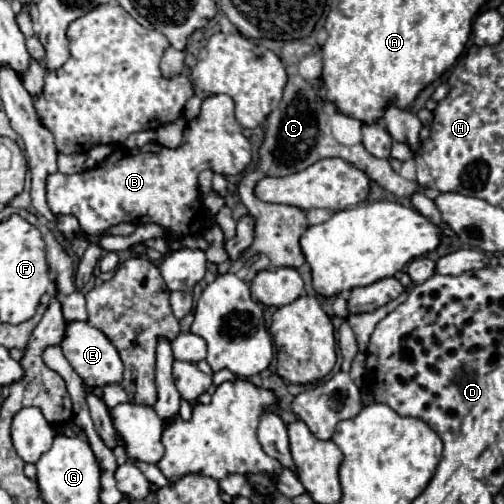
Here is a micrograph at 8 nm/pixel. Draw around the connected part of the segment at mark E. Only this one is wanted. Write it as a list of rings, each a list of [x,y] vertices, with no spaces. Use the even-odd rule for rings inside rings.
[[[66,321],[60,349],[64,357],[68,359],[68,363],[72,365],[72,369],[84,379],[86,385],[94,387],[94,385],[110,385],[110,383],[122,381],[124,365],[120,361],[116,347],[110,343],[110,339],[100,329],[96,329],[88,321]]]

